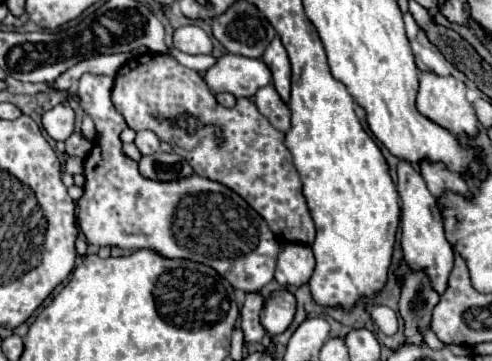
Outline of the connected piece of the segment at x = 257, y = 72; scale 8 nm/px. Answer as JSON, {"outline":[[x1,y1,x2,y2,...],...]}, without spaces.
{"outline":[[223,54,213,68,205,72,205,82,213,94,231,92,233,96,251,98,255,92,271,84,269,66,259,58,245,58,237,54]]}

